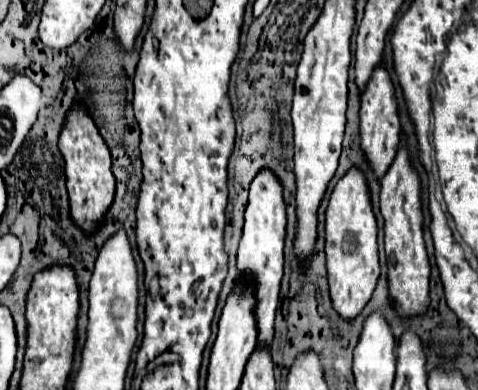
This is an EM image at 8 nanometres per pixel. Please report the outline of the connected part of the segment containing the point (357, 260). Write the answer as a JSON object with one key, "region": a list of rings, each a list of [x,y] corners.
{"region":[[[351,168],[337,184],[327,206],[325,224],[325,252],[327,252],[327,280],[331,304],[337,316],[345,322],[353,322],[365,304],[369,302],[375,284],[379,280],[379,254],[377,254],[377,224],[371,210],[369,190],[365,176]]]}

